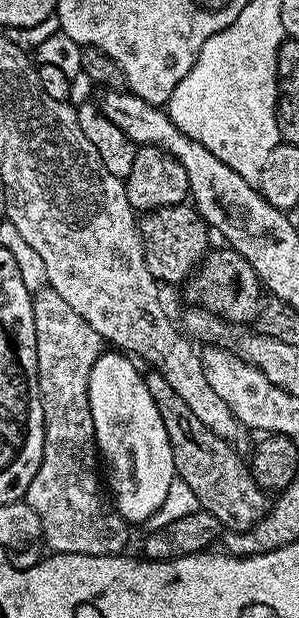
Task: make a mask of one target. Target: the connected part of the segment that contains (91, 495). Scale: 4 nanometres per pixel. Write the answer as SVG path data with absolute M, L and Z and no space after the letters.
M42 288L38 290L32 298L33 302L33 321L36 323L36 340L37 340L37 362L38 362L38 393L42 399L42 409L44 410L44 450L42 451L42 461L38 467L36 478L28 486L24 502L42 517L42 527L44 529L45 543L51 544L54 552L75 552L76 554L92 554L93 556L115 556L123 553L129 538L130 524L126 521L117 505L107 504L102 493L98 492L98 476L95 472L96 458L98 459L97 440L95 438L95 423L92 420L92 410L90 409L90 371L95 366L104 351L104 341L102 335L91 326L88 321L83 319L73 308L51 288Z

